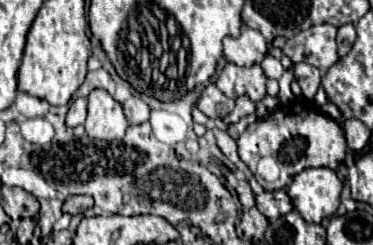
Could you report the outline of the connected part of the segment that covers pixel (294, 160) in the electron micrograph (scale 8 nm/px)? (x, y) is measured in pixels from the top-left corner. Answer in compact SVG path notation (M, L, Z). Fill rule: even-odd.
M298 101L292 105L282 105L272 115L260 117L256 123L248 125L248 129L238 137L238 153L252 173L256 173L256 163L262 157L266 155L274 157L282 167L280 179L274 183L264 181L260 185L266 191L276 191L288 187L292 179L306 167L338 169L346 161L348 145L346 145L346 133L338 121L334 121L308 101Z

